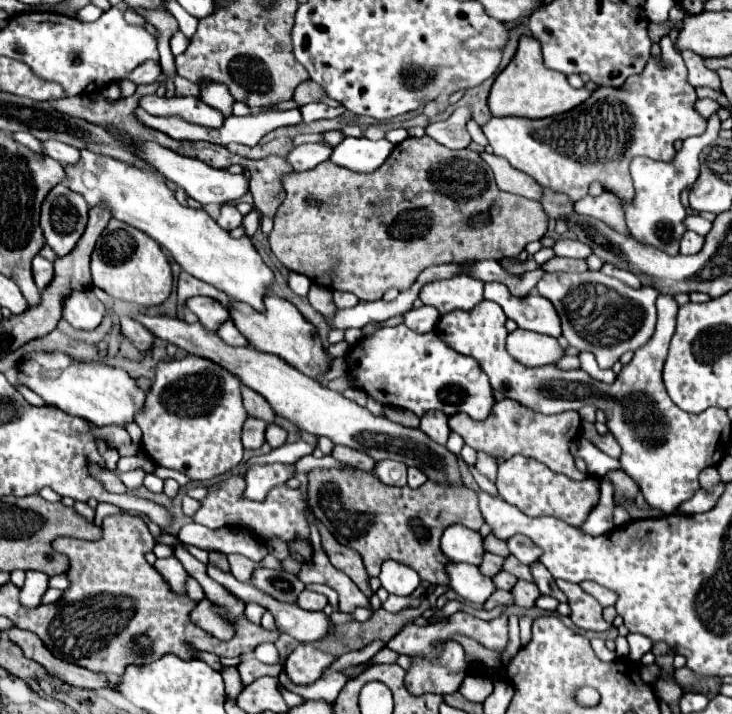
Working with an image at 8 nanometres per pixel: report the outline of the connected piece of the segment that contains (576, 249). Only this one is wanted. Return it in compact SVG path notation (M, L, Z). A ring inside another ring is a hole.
M560 239L554 245L554 251L558 257L574 257L574 259L586 259L592 255L592 249L584 245L578 239Z

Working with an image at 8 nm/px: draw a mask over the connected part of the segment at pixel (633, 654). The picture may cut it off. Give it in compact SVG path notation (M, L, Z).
M630 633L628 635L628 643L630 643L630 655L628 655L628 659L634 661L634 663L640 663L642 655L648 653L652 649L652 645L654 645L648 637L644 637L640 633Z

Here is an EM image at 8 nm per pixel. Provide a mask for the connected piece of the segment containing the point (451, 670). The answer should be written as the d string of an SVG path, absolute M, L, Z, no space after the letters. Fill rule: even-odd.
M442 643L440 653L434 659L422 655L410 655L412 665L406 671L406 689L412 695L450 695L456 693L468 675L466 653L460 643Z

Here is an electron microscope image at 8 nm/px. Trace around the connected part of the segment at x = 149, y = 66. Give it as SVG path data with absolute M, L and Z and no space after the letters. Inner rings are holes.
M146 61L146 63L142 63L134 73L128 73L128 81L132 81L132 83L136 83L136 85L146 85L146 83L154 83L156 79L158 79L158 75L160 75L160 65L158 63L154 63L154 61Z

